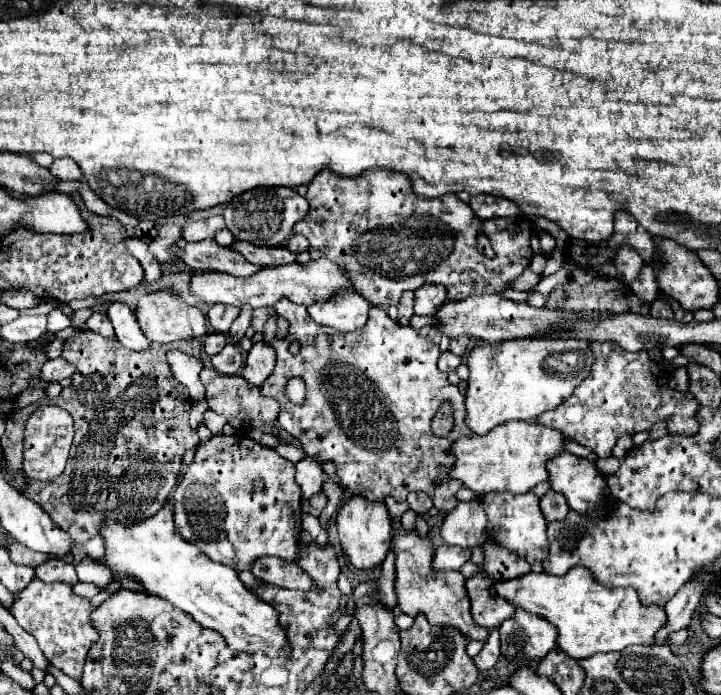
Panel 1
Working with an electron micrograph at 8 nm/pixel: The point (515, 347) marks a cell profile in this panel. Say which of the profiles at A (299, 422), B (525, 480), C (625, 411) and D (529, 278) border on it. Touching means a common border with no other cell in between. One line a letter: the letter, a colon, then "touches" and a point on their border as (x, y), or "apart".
A: touches (466, 416)
B: touches (501, 424)
C: touches (576, 387)
D: apart

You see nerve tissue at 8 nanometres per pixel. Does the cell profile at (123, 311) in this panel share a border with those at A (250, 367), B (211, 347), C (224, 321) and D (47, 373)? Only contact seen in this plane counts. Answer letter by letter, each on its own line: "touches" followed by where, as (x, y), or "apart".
A: apart
B: apart
C: apart
D: apart

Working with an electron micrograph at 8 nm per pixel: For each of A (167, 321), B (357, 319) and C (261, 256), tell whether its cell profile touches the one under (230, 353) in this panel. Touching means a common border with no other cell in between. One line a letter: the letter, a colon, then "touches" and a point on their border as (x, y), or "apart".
A: apart
B: apart
C: apart

